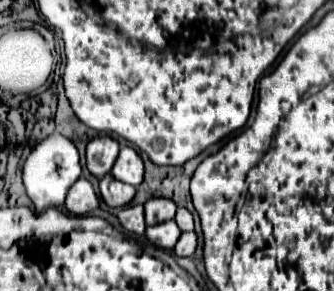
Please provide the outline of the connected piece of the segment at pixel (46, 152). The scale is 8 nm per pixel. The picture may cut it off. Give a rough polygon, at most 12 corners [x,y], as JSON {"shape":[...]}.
{"shape":[[52,133],[22,171],[36,213],[62,207],[78,181],[78,149]]}

